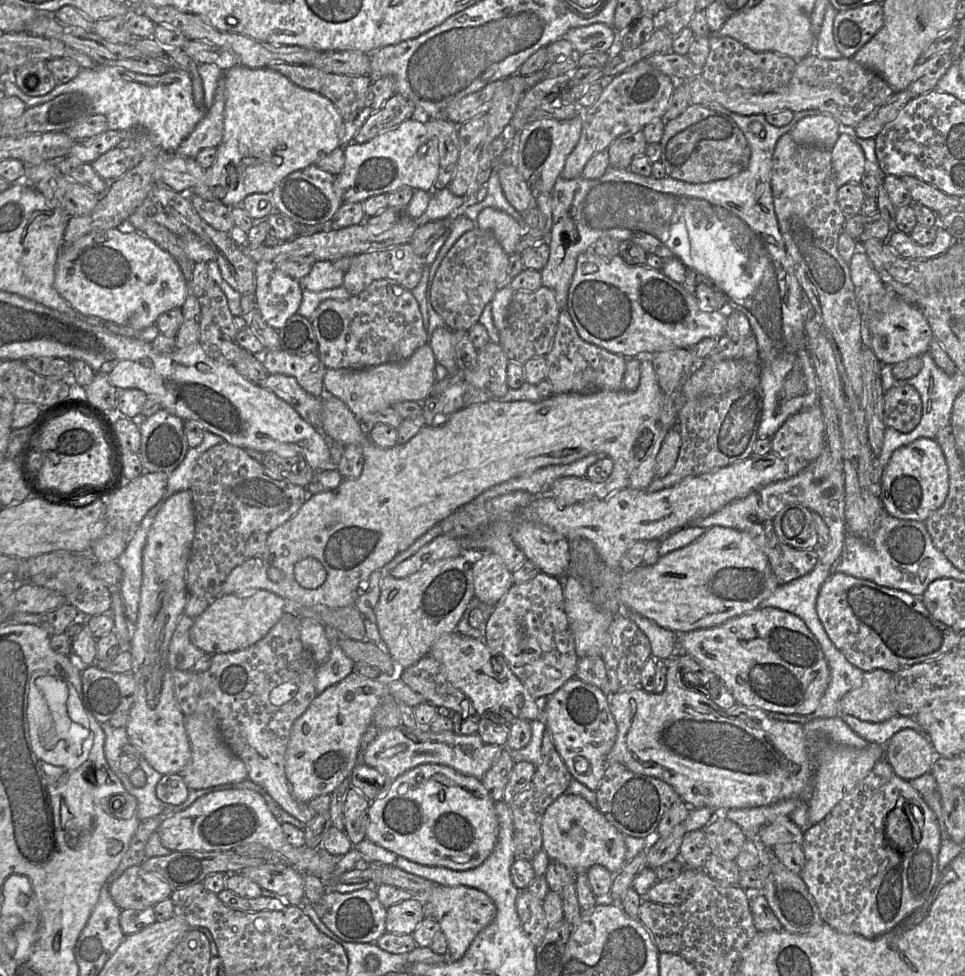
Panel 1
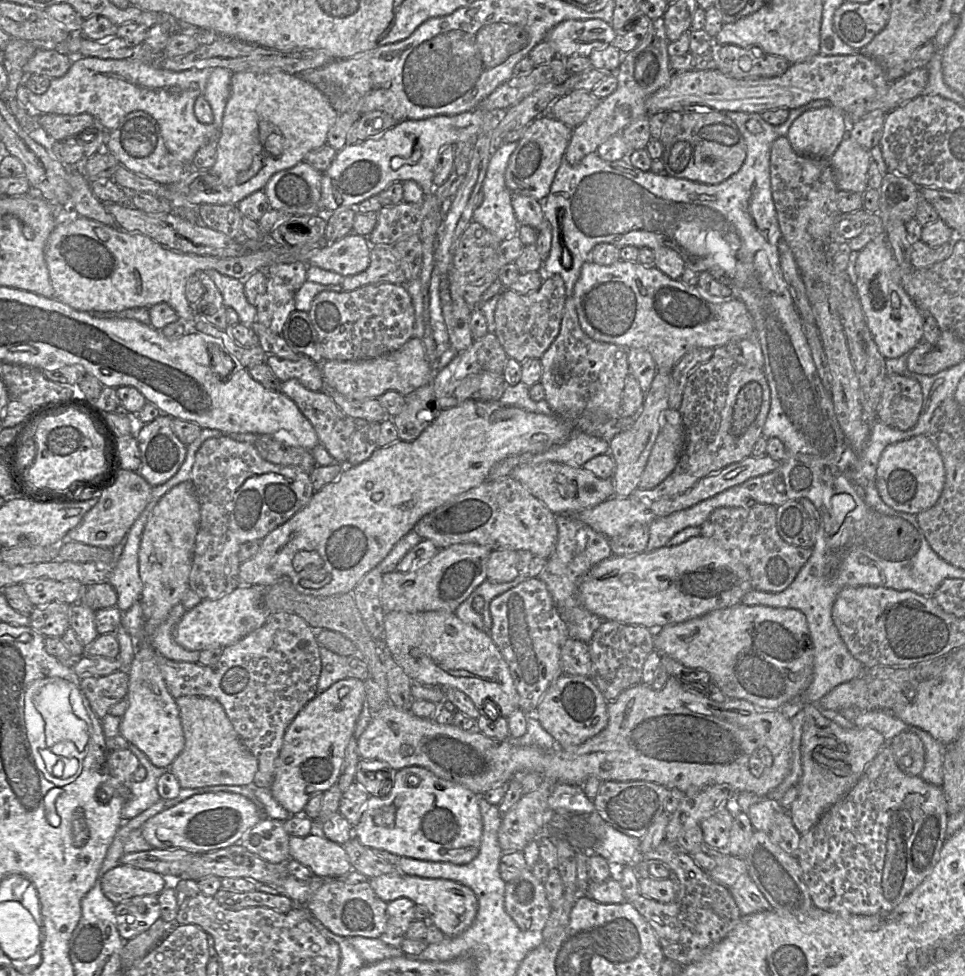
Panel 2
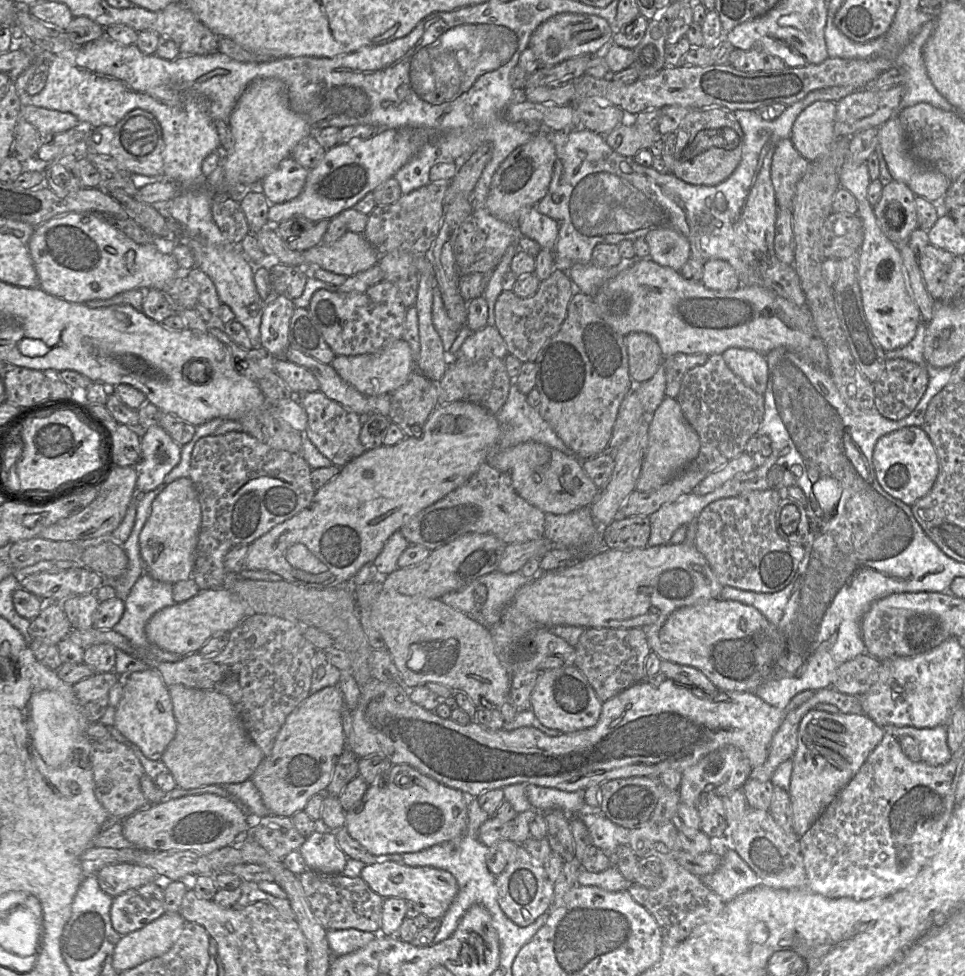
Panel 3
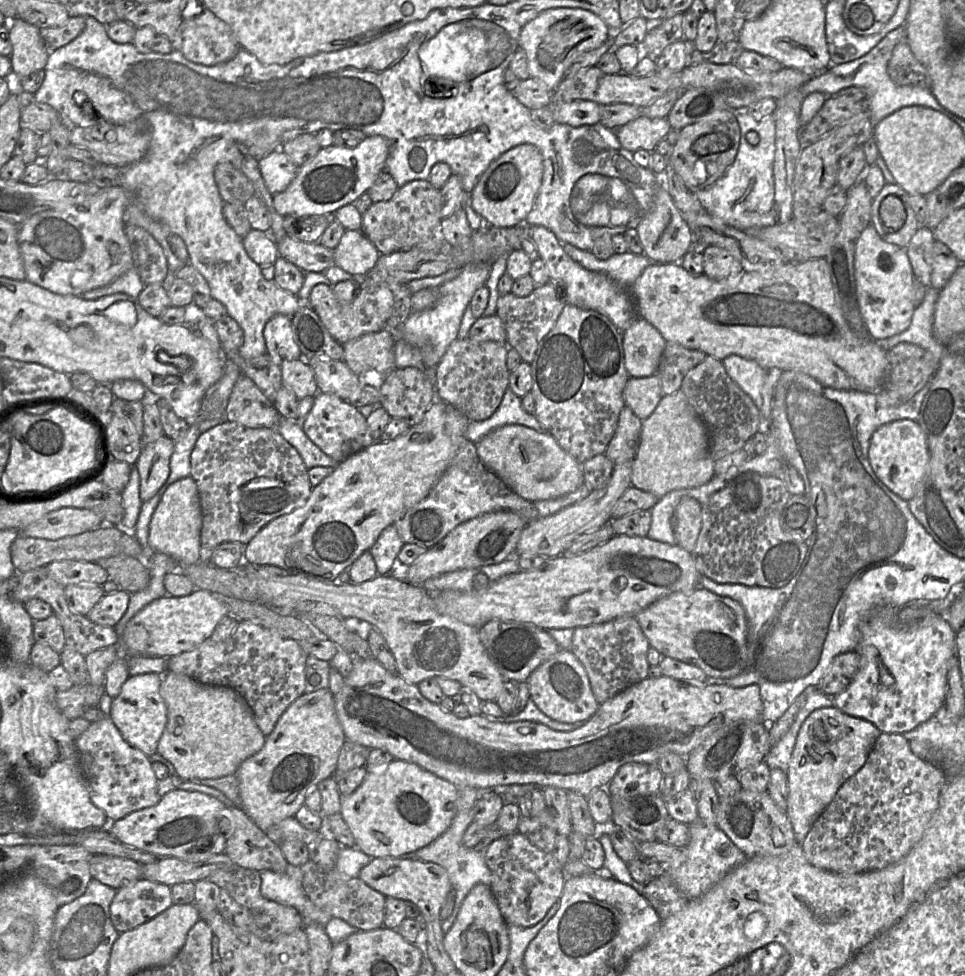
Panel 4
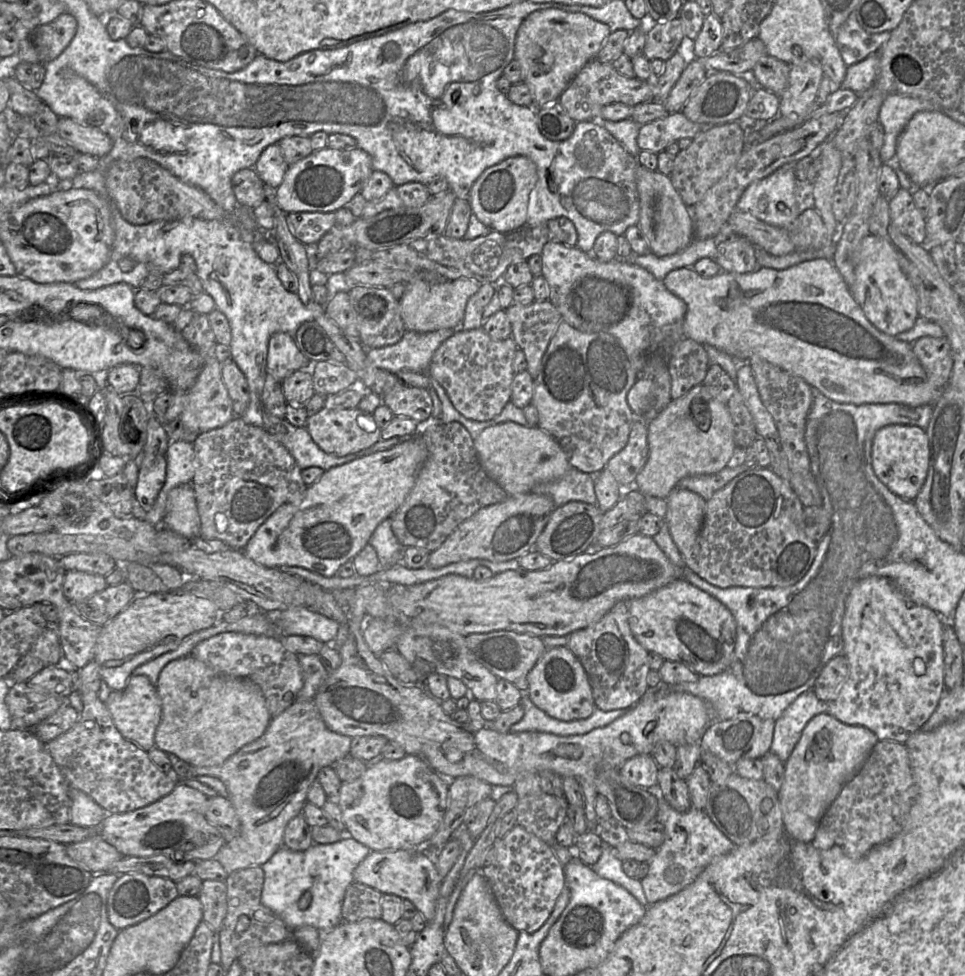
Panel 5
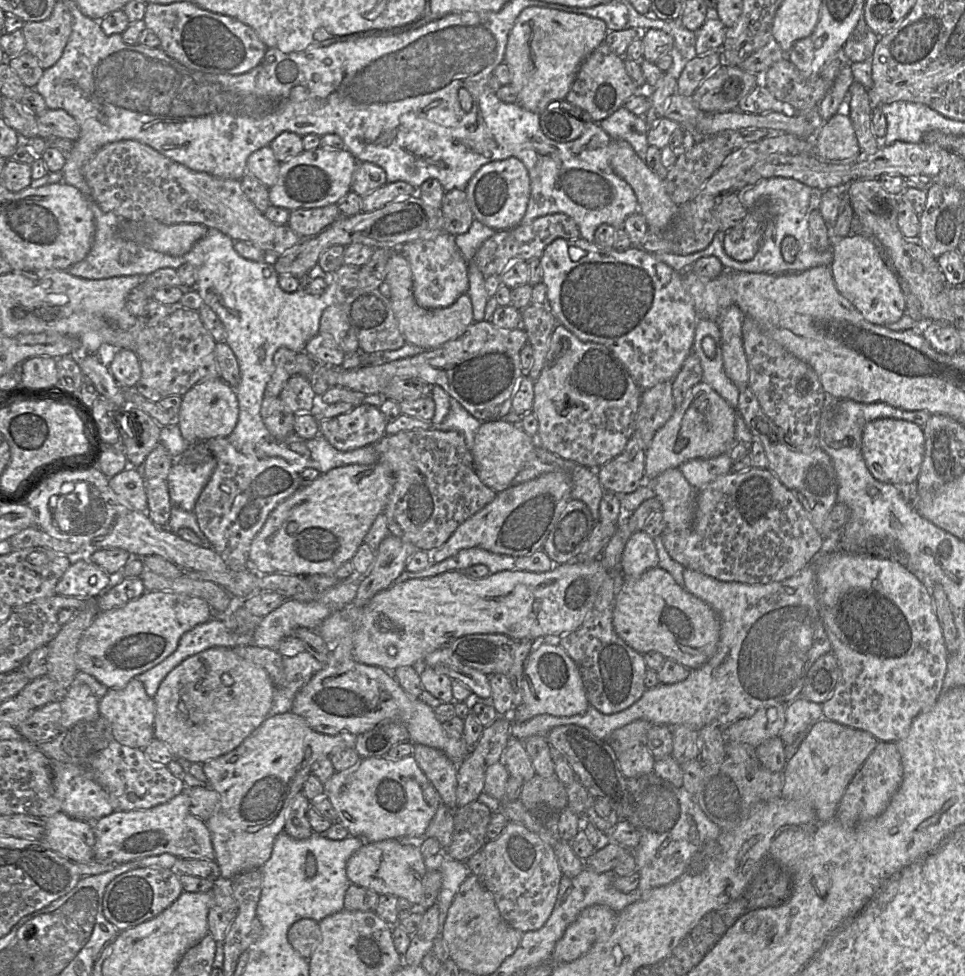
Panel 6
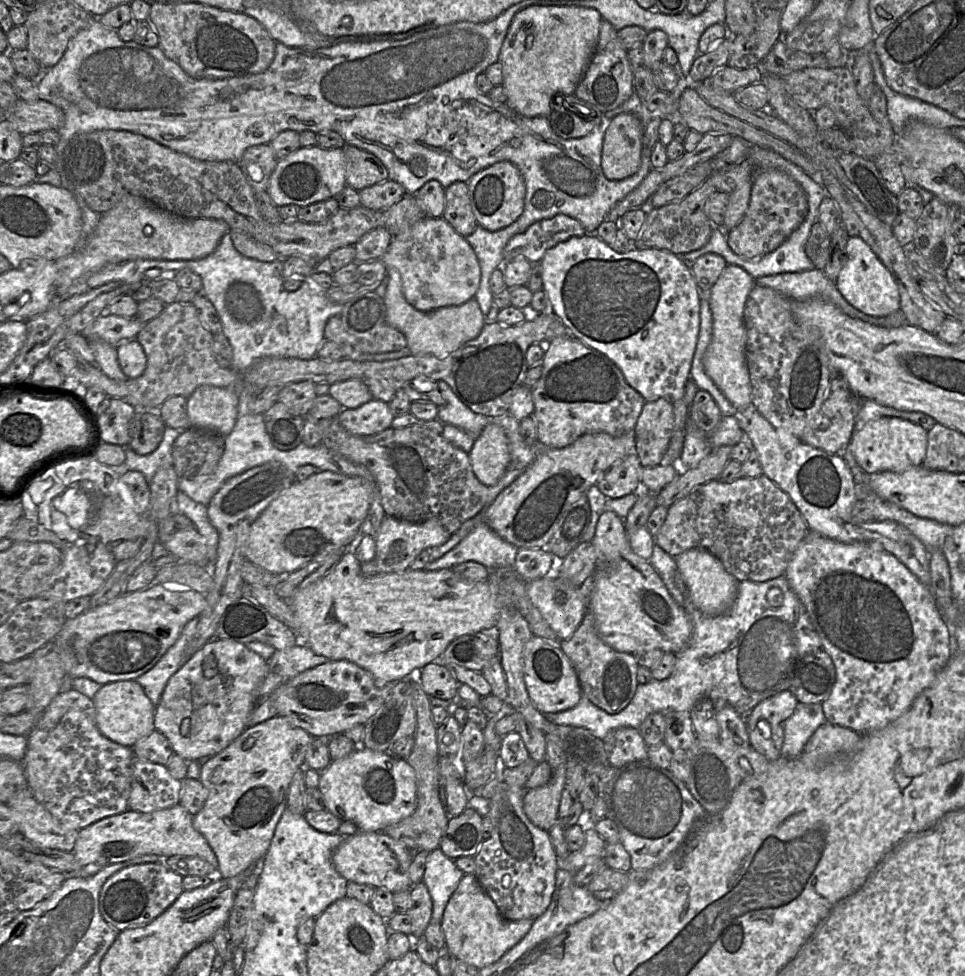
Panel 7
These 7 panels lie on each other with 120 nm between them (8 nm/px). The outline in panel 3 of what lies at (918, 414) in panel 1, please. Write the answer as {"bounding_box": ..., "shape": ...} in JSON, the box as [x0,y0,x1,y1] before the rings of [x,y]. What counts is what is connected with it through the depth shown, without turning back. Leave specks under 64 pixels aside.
{"bounding_box":[874,359,928,420],"shape":[[[888,359],[882,376],[874,384],[875,407],[884,417],[901,420],[914,411],[928,382],[925,367],[906,359]]]}

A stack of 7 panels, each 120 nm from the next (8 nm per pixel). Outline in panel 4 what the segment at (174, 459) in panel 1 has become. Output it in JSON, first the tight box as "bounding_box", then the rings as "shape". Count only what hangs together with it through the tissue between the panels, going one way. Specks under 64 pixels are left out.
{"bounding_box":[135,435,175,502],"shape":[[[162,435],[155,442],[144,444],[135,463],[140,476],[140,499],[142,502],[154,497],[170,474],[170,457],[175,441]]]}

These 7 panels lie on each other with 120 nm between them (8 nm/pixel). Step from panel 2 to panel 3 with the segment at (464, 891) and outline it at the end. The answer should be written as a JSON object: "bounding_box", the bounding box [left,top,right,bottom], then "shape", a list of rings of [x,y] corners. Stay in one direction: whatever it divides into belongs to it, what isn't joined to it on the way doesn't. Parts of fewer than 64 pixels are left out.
{"bounding_box":[360,861,458,920],"shape":[[[384,861],[366,865],[360,874],[369,887],[385,898],[402,898],[417,905],[421,914],[429,920],[441,919],[458,893],[455,877],[442,869],[430,866],[407,866],[404,863]]]}

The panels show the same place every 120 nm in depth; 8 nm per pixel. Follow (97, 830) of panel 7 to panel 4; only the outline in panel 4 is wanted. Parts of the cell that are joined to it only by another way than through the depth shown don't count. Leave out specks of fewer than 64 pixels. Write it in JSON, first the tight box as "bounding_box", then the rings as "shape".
{"bounding_box":[106,788,227,862],"shape":[[[174,788],[151,807],[134,811],[116,821],[108,821],[106,830],[123,844],[157,857],[173,857],[197,862],[224,853],[227,836],[220,832],[220,811],[226,805],[217,798],[198,791]]]}

